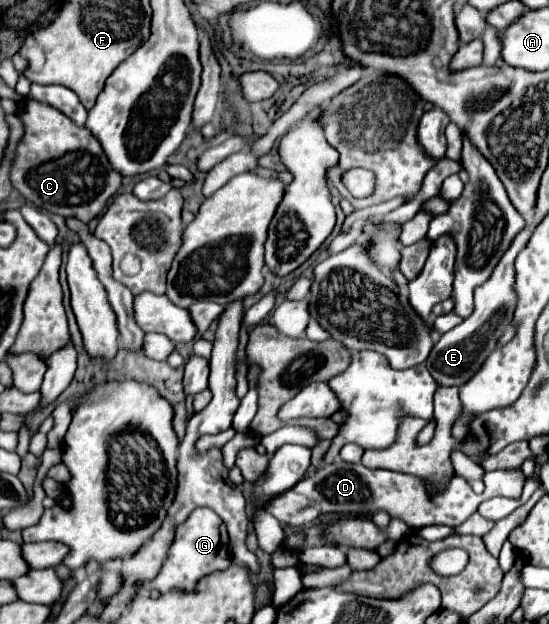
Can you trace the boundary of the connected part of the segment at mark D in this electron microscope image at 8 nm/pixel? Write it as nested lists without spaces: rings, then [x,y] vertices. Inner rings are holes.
[[[341,460],[341,462],[329,464],[317,470],[313,476],[303,478],[297,486],[287,490],[285,494],[273,498],[267,504],[267,512],[271,512],[279,522],[289,524],[289,526],[303,526],[321,514],[371,518],[377,510],[385,510],[391,518],[399,518],[407,522],[409,528],[415,528],[415,530],[429,526],[429,524],[457,526],[465,518],[469,518],[469,514],[473,514],[481,502],[493,496],[505,496],[505,498],[519,500],[523,484],[525,484],[525,474],[519,468],[493,470],[483,476],[483,482],[485,482],[485,492],[475,494],[473,490],[469,490],[463,478],[453,476],[445,492],[441,492],[437,498],[429,498],[421,480],[411,474],[399,474],[391,470],[371,470],[363,464],[347,464]]]

